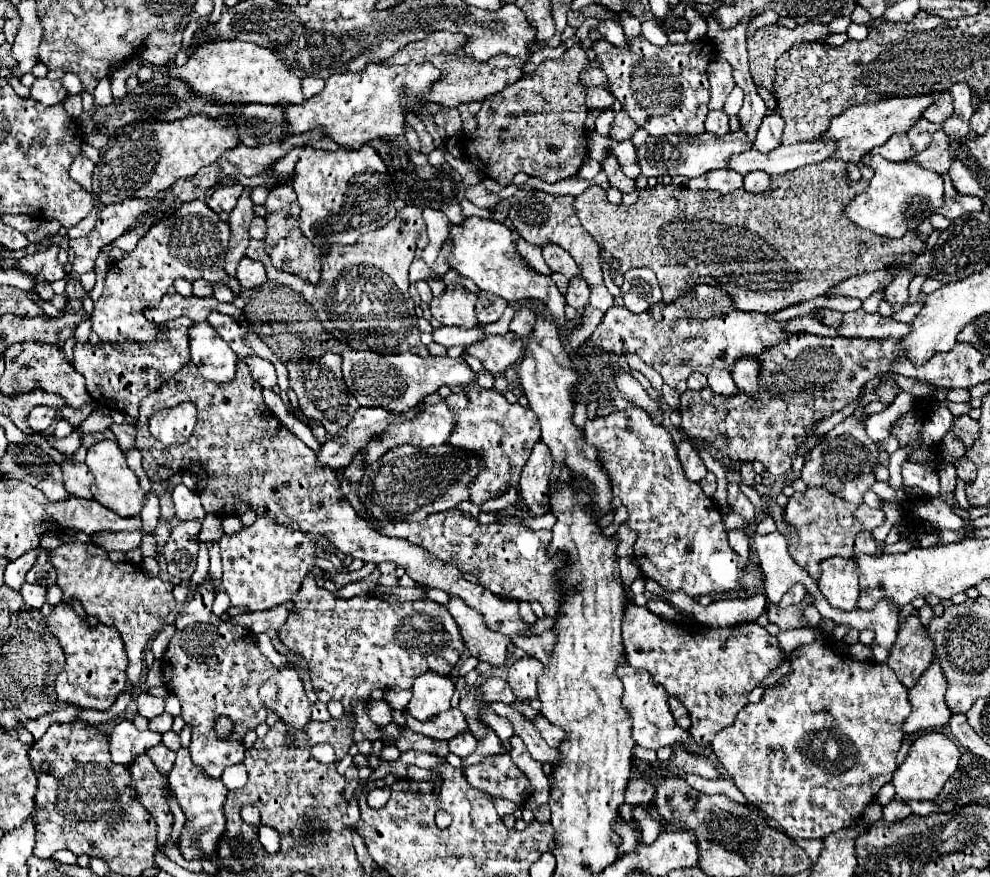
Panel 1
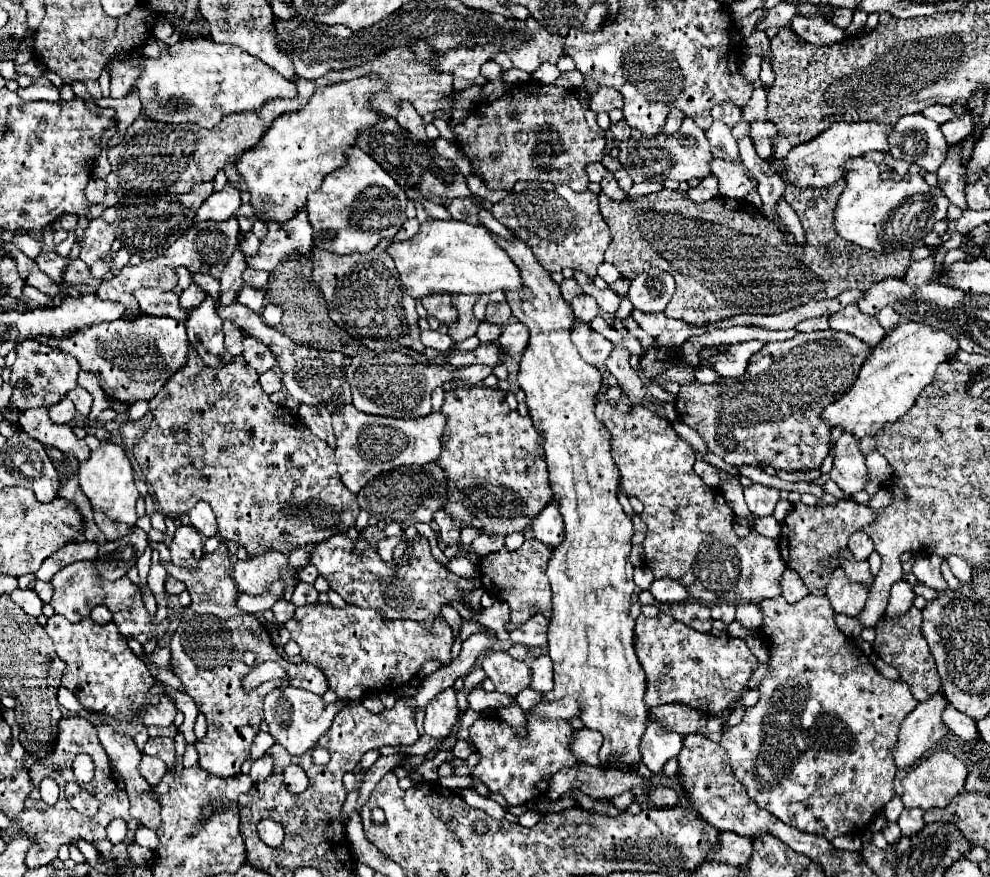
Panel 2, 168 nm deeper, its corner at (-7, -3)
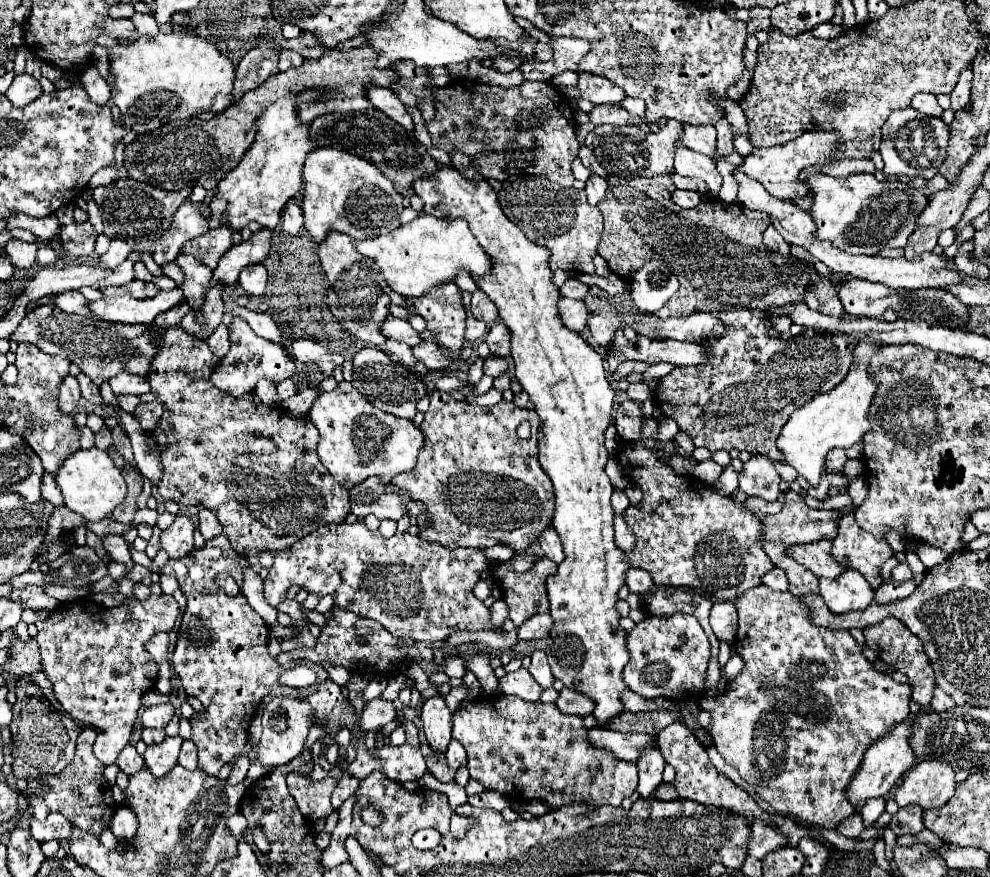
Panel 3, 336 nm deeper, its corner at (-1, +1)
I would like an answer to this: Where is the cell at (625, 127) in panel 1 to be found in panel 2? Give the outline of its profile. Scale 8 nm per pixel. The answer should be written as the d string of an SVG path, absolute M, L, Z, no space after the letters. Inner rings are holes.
M621 119L617 123L612 123L610 125L610 131L612 131L612 135L616 137L618 141L630 137L630 127L628 127L628 123L624 119Z

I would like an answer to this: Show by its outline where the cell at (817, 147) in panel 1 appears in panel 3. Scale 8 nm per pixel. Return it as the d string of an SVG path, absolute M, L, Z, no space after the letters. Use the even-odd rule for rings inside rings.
M678 147L676 149L676 161L674 161L674 171L684 177L698 177L702 179L712 193L718 193L722 187L722 175L718 173L716 165L712 159L706 155L700 155L688 147Z

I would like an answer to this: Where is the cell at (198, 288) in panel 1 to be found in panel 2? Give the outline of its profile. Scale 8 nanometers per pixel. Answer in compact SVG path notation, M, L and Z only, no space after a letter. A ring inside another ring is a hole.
M192 283L192 285L180 295L180 303L182 303L182 307L186 307L186 311L192 311L194 307L198 307L198 303L202 303L204 297L206 297L206 293L204 293L196 283Z

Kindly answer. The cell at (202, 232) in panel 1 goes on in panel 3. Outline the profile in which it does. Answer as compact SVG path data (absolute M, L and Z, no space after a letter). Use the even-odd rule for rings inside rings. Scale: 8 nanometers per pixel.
M220 225L218 229L210 229L198 239L190 239L182 245L180 255L192 255L206 267L214 269L220 257L232 247L232 229L228 225Z

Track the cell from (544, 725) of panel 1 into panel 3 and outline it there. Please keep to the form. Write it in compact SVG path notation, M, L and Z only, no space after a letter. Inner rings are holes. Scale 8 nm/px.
M598 727L588 729L588 741L592 747L610 751L612 755L616 755L618 759L624 759L624 761L636 761L640 747L644 747L644 743L648 743L648 739L652 739L652 735L618 733L618 731L610 731L610 729L598 729Z

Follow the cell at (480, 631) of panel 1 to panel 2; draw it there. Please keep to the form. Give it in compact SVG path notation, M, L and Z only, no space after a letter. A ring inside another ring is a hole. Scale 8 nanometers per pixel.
M492 651L484 657L482 669L496 685L496 691L506 693L510 697L518 695L518 691L524 691L530 687L530 667L522 661L512 659L504 651Z

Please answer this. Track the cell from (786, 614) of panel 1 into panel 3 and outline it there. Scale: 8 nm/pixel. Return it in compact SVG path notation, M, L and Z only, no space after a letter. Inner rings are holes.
M758 585L758 587L752 587L750 591L746 591L744 595L740 595L736 599L736 609L738 609L738 617L740 617L740 627L738 627L738 635L736 635L736 651L746 661L746 667L732 681L732 689L730 691L726 691L724 695L720 695L716 699L702 699L700 701L700 705L712 715L712 725L708 727L708 731L714 737L714 747L724 757L724 761L728 765L732 765L740 773L740 777L748 785L754 787L754 791L758 793L758 797L762 801L766 801L776 813L788 815L788 817L794 817L794 819L800 819L800 821L808 821L808 823L818 825L822 829L836 829L844 819L848 819L854 813L854 807L852 807L852 803L846 797L846 789L848 789L850 781L854 779L854 775L858 773L866 749L878 737L882 737L888 729L892 729L892 725L896 721L902 721L902 719L908 717L908 713L910 713L910 701L912 701L912 687L896 683L888 673L878 671L862 655L862 649L852 639L850 631L814 625L810 621L810 617L808 617L808 607L804 607L804 603L798 597L794 597L790 591L780 593L780 591L772 591L766 585Z

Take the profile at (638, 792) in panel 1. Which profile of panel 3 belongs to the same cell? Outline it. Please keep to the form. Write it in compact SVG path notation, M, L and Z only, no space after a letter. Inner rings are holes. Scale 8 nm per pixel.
M660 783L654 791L654 799L660 801L676 801L676 789L672 787L672 783Z

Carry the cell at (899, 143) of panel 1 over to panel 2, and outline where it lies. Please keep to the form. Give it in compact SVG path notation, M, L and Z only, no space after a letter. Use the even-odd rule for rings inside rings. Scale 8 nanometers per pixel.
M922 113L904 115L894 123L896 159L914 163L928 173L936 173L948 153L948 141L940 125Z

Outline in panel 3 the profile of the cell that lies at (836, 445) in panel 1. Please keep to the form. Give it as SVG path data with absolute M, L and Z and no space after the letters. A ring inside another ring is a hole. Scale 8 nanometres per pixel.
M832 449L826 457L826 469L832 473L840 473L844 469L846 461L848 461L848 457L846 457L844 449Z

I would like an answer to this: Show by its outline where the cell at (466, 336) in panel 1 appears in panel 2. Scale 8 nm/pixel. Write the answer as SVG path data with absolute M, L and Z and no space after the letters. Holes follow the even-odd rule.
M422 331L420 333L420 341L422 341L424 347L432 347L432 349L436 349L440 353L448 351L452 347L452 343L454 343L450 339L450 335L442 335L438 331Z

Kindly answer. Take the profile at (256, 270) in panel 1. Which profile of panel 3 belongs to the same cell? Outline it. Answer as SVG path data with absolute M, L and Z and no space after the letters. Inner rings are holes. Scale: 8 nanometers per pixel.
M248 265L242 269L238 283L248 295L262 295L266 287L266 277L268 275L264 265Z

